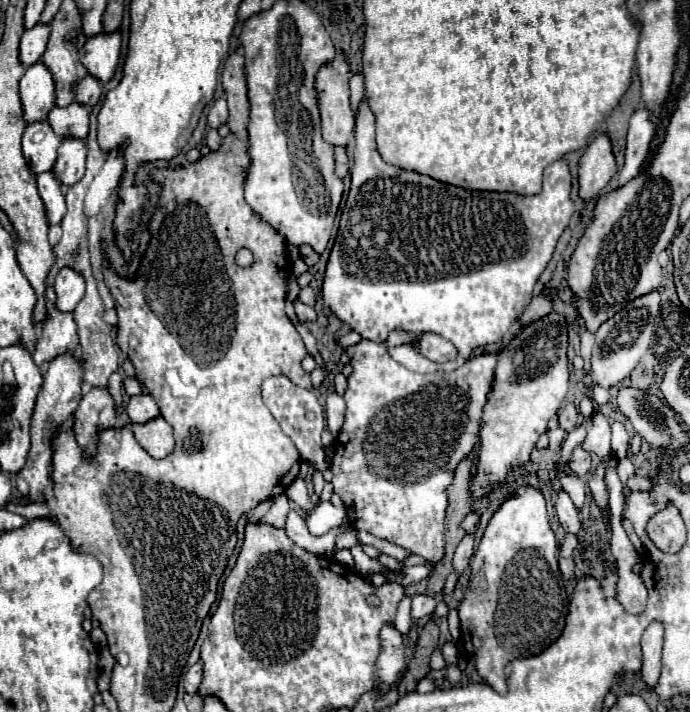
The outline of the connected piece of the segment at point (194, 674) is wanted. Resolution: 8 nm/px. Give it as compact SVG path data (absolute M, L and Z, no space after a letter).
M195 663L193 667L189 667L189 671L187 671L187 675L185 675L185 691L187 693L191 693L191 695L195 695L197 693L197 689L199 689L199 685L201 685L201 677L203 677L203 667L201 667L201 663Z

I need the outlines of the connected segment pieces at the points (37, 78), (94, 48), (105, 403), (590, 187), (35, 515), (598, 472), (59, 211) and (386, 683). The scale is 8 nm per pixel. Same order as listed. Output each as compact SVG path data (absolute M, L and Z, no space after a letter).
M35 63L25 71L19 83L19 95L23 103L23 121L27 125L47 119L47 113L55 105L53 91L53 77L43 63Z
M115 31L113 35L101 33L95 35L93 39L87 39L83 49L79 51L79 61L83 63L91 77L99 79L101 83L107 83L115 73L119 55L121 55L119 31Z
M91 389L79 403L77 411L73 413L71 431L87 457L95 457L97 453L97 439L99 433L111 429L113 425L121 425L115 415L115 403L107 389Z
M599 133L589 147L585 149L583 157L579 159L579 195L581 199L589 201L595 199L611 181L617 171L617 163L613 157L611 139L607 133Z
M9 503L7 509L13 511L13 513L23 515L23 517L29 519L29 521L33 521L33 519L51 519L51 517L53 517L45 503L27 503L27 505L15 505L15 503Z
M599 463L599 467L593 471L593 475L589 477L589 489L591 489L591 493L593 493L593 497L595 497L595 501L597 501L597 505L601 507L601 509L607 509L607 493L605 493L605 465L603 463Z
M47 171L45 175L37 177L37 191L39 191L39 197L43 199L49 227L61 225L61 219L65 217L67 207L65 207L65 197L63 197L61 183L57 183L53 171Z
M385 625L381 629L381 641L383 641L383 651L377 659L377 679L381 689L391 689L399 681L405 669L403 637L397 633L393 625Z

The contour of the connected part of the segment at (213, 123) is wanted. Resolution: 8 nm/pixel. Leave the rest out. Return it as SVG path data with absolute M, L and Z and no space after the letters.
M217 99L215 105L209 111L209 127L211 129L219 129L223 123L227 123L229 119L229 109L227 109L227 101L225 99Z

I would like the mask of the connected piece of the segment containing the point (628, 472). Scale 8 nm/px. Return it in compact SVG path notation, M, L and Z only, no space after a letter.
M625 457L623 459L619 459L618 475L622 482L623 494L626 499L629 495L629 490L627 488L627 480L629 479L629 477L633 476L634 473L635 473L634 466L627 457Z

